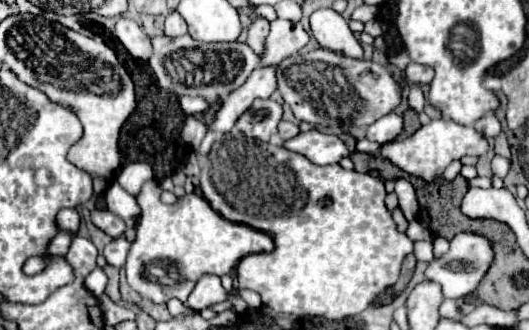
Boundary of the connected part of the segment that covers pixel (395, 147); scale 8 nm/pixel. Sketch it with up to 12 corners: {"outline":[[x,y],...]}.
{"outline":[[440,117],[412,137],[356,149],[434,181],[454,159],[484,157],[474,127]]}

